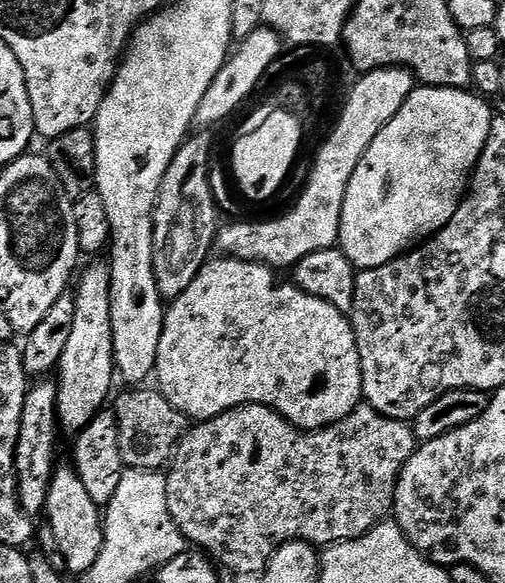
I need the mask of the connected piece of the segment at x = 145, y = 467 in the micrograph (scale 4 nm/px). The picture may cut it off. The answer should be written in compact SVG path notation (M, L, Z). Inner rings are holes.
M147 389L123 390L127 391L121 392L120 395L118 392L114 396L113 410L117 417L117 433L119 434L124 468L137 471L163 471L175 458L175 451L179 447L179 442L182 441L189 430L189 420L177 408L169 405L169 401L158 389L151 389L151 391L143 391Z

